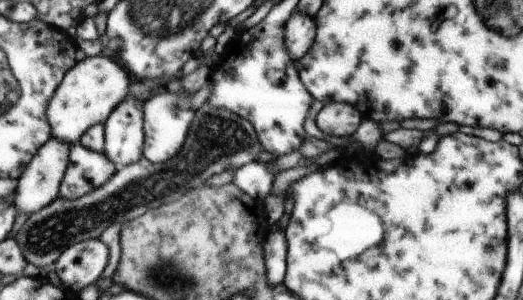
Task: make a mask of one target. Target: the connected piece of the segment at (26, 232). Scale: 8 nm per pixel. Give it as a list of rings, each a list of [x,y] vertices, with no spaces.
[[[205,102],[196,110],[184,147],[172,160],[156,164],[142,156],[136,164],[120,168],[108,183],[80,199],[70,201],[58,197],[26,219],[16,233],[16,241],[28,262],[47,270],[71,245],[99,238],[111,225],[122,226],[149,210],[159,208],[162,203],[180,200],[186,191],[194,189],[196,177],[206,181],[208,175],[218,175],[228,169],[236,171],[240,166],[257,161],[262,150],[257,130],[251,122],[238,113],[214,109],[214,105]]]

